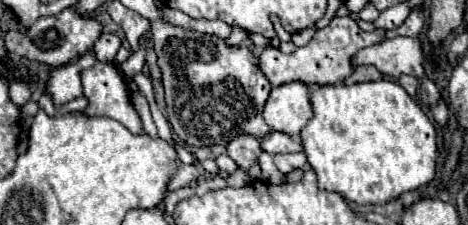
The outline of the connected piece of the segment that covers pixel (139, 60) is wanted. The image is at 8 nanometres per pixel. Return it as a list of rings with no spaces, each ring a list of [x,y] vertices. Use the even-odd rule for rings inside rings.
[[[140,40],[140,46],[142,46],[142,48],[140,48],[140,52],[136,52],[136,54],[134,54],[134,56],[130,56],[124,64],[120,64],[120,66],[118,66],[118,68],[120,68],[124,74],[128,74],[130,78],[132,78],[132,76],[136,76],[136,74],[140,74],[142,66],[144,66],[144,58],[146,58],[146,56],[144,56],[144,40]]]

